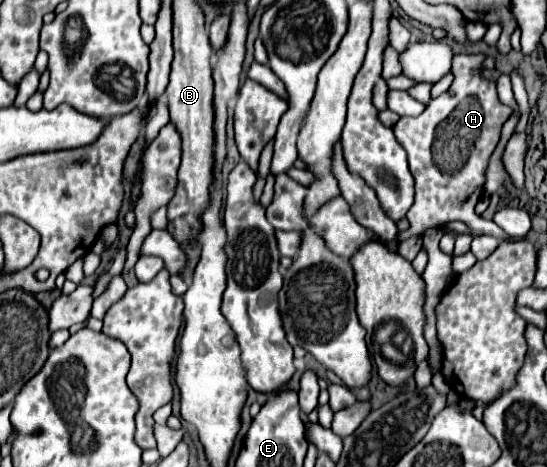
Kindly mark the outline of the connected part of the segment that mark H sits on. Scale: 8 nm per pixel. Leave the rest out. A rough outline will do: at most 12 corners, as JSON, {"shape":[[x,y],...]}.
{"shape":[[456,54],[452,86],[394,134],[416,198],[412,234],[474,212],[512,108],[482,76],[484,54]]}

